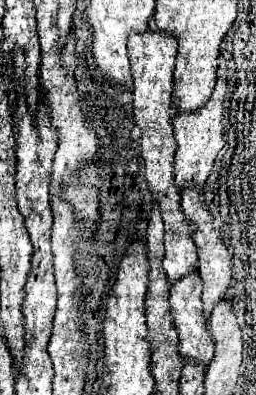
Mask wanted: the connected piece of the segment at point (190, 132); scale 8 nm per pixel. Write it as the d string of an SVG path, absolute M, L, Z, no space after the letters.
M217 78L216 88L208 102L192 112L192 114L176 114L174 124L174 138L176 138L176 154L174 154L174 182L182 192L190 182L198 192L203 192L210 168L218 156L218 152L225 145L223 138L223 101L227 91L226 79Z

